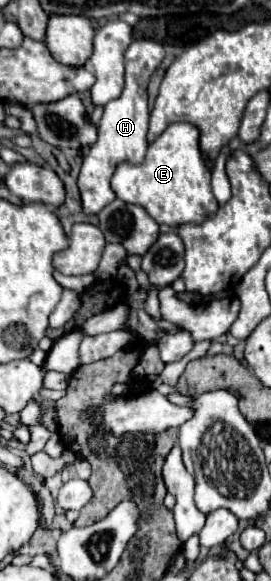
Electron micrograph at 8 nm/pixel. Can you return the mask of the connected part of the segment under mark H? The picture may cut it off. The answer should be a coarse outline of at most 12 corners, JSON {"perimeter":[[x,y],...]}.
{"perimeter":[[133,41],[123,93],[105,105],[83,157],[85,213],[115,199],[121,161],[141,163],[149,129],[147,83],[163,45]]}

